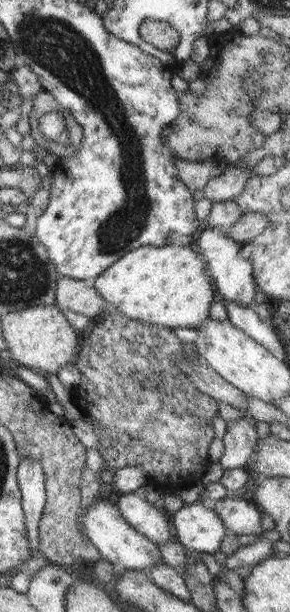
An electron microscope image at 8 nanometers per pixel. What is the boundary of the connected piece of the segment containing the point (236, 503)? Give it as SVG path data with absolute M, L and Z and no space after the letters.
M227 495L217 500L213 510L224 522L227 530L235 534L263 534L260 508L241 497Z

